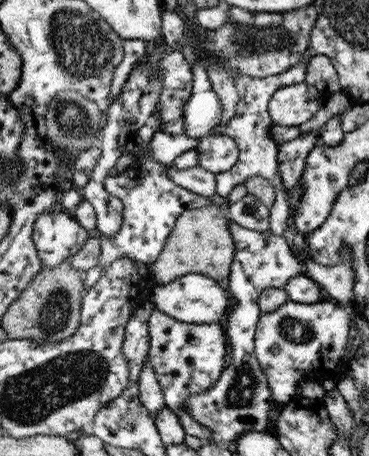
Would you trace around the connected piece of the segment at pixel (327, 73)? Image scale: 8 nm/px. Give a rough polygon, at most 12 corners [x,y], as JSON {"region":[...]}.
{"region":[[308,61],[305,81],[325,97],[341,89],[335,63]]}

